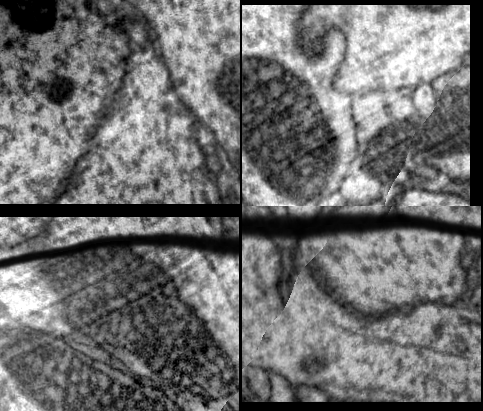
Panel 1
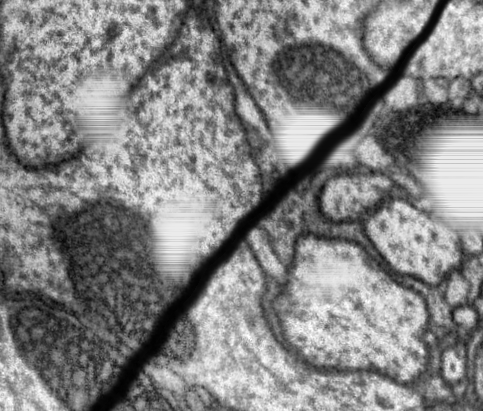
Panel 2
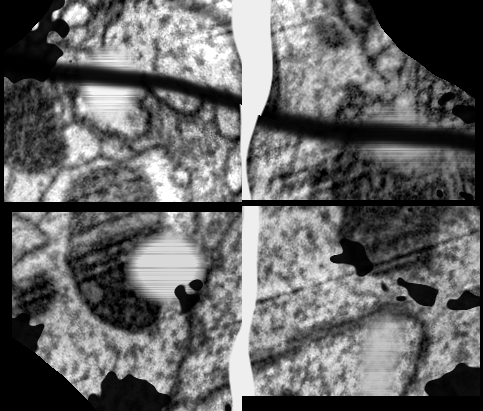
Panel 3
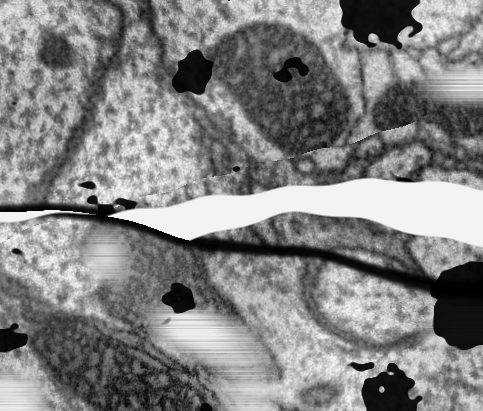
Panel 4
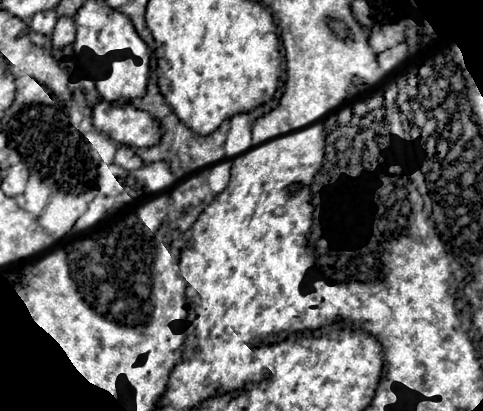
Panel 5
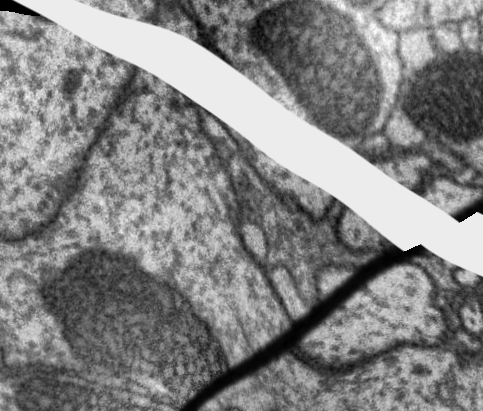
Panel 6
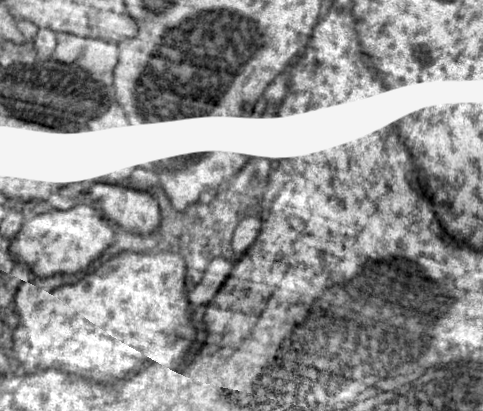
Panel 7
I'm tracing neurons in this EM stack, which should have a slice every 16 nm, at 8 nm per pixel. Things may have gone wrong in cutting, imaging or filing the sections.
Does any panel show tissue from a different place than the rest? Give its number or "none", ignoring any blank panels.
none

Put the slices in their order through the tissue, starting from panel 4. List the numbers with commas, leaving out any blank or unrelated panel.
4, 5, 3, 1, 7, 6, 2

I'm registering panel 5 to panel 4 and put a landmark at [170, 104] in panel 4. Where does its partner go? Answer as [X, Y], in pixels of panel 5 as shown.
[207, 321]

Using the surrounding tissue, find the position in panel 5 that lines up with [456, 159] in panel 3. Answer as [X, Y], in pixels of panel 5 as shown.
[424, 182]

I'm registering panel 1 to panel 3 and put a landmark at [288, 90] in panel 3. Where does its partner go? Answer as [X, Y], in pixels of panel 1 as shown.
[307, 290]

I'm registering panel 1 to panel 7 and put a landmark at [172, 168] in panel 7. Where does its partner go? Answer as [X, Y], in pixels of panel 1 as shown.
[302, 197]

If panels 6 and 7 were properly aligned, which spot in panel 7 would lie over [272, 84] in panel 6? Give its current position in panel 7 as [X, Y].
[242, 88]

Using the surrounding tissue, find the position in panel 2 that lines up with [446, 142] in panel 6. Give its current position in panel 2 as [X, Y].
[413, 169]

